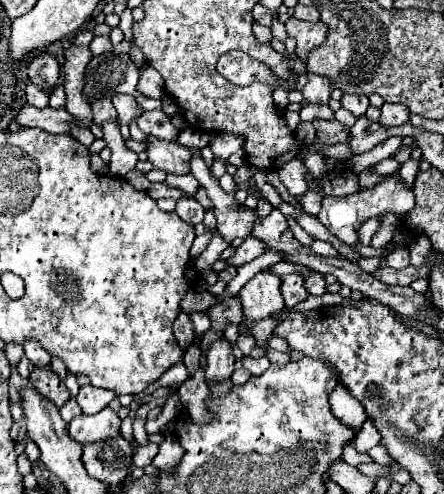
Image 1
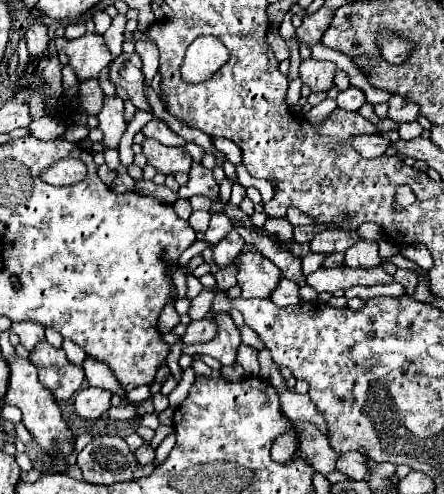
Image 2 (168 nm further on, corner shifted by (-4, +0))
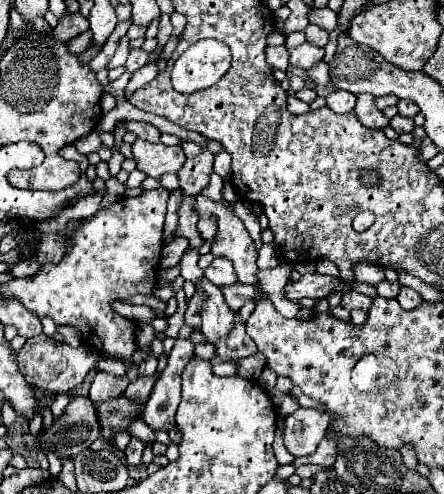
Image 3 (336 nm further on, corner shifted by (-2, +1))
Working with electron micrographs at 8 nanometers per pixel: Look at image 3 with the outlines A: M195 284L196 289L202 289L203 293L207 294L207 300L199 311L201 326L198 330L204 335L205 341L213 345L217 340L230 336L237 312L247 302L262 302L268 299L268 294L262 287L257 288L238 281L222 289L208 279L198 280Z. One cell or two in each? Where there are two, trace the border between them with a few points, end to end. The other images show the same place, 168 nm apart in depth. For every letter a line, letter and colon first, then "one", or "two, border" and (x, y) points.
A: two, border (221, 289), (225, 303), (236, 313)

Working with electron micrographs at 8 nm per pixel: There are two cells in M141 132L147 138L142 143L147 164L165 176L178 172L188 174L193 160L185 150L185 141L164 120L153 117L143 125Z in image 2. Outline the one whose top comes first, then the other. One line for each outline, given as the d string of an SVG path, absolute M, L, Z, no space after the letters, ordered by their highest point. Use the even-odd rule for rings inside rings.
M153 117L143 125L141 132L144 137L154 139L161 145L185 147L185 141L178 136L164 120Z
M150 138L142 143L142 152L146 156L147 164L165 176L178 172L188 174L193 161L185 147L161 145Z

